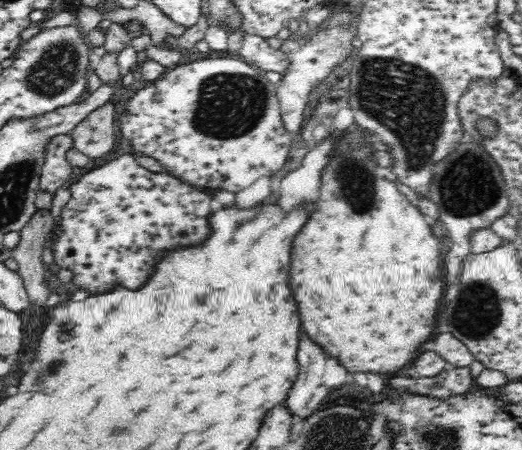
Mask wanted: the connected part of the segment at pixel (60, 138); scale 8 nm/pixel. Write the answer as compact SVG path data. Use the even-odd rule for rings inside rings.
M67 134L57 135L49 147L47 147L47 155L45 155L45 165L41 169L41 187L50 191L53 195L54 191L61 186L67 186L68 178L73 176L71 164L65 158L65 152L71 149L72 136Z

